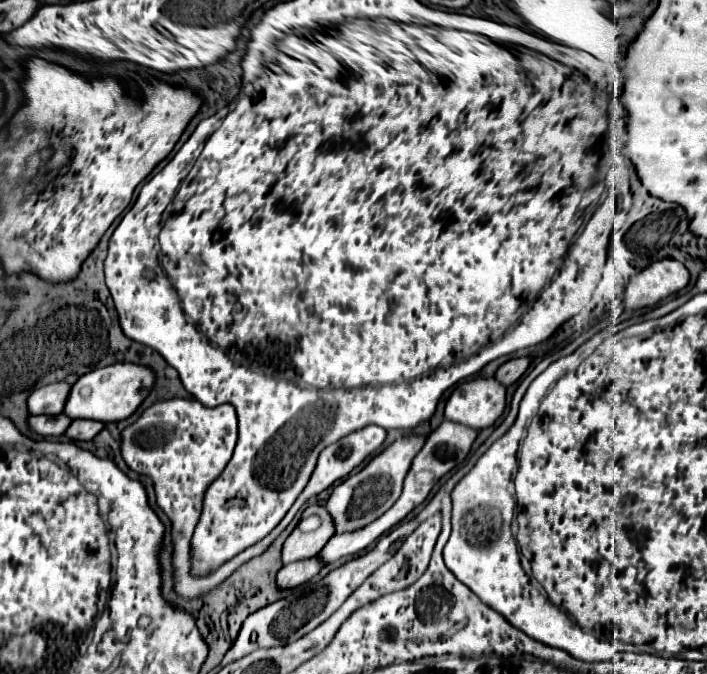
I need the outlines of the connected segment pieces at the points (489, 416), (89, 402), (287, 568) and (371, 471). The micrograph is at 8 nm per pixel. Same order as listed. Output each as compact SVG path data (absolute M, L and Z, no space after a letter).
M494 377L458 385L446 401L446 419L472 429L490 427L506 407L506 387Z
M114 363L102 369L90 371L88 375L82 375L72 385L64 413L72 419L96 419L104 423L124 421L148 397L150 389L154 387L154 381L156 381L156 373L150 367L134 365L134 363Z
M320 557L302 559L298 563L288 563L278 573L278 587L292 589L296 585L302 585L302 583L310 581L322 567L324 567L324 563L320 563Z
M404 435L404 437L396 439L382 453L372 457L360 473L346 477L334 489L334 493L330 495L330 499L326 503L326 509L334 517L336 533L348 533L348 531L366 527L368 523L372 523L374 519L384 515L396 503L396 499L402 493L402 483L404 483L406 473L410 471L412 459L418 455L424 441L426 441L424 435Z

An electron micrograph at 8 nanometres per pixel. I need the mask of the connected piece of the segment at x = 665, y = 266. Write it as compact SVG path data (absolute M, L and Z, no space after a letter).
M672 259L656 261L638 275L630 277L624 293L624 305L626 309L654 307L662 299L684 289L688 281L690 281L690 273L680 261L672 261Z

